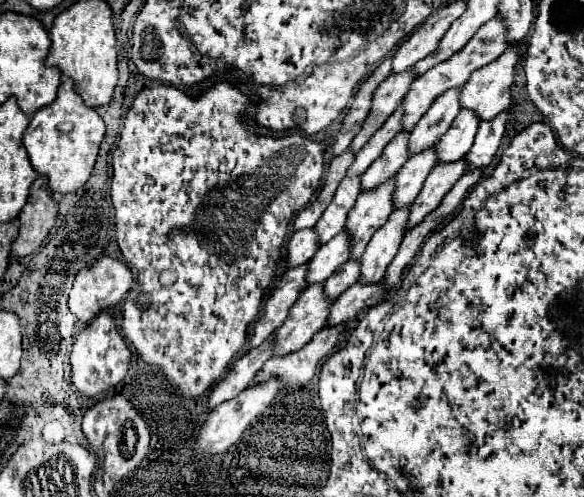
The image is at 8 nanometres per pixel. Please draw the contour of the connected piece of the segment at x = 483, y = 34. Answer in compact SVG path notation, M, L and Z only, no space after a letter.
M495 17L491 21L487 21L471 39L469 43L453 57L449 57L445 63L437 63L437 67L431 67L425 75L417 77L415 83L411 85L407 97L403 99L403 109L405 109L405 119L403 119L403 129L411 131L415 127L415 123L421 119L421 115L429 109L429 105L433 103L433 99L437 99L439 95L443 95L447 89L453 87L461 87L461 83L465 83L465 79L469 79L469 75L485 65L489 65L491 61L495 61L499 55L503 55L503 51L507 49L505 43L507 35L505 35L505 23L501 23L501 17Z

